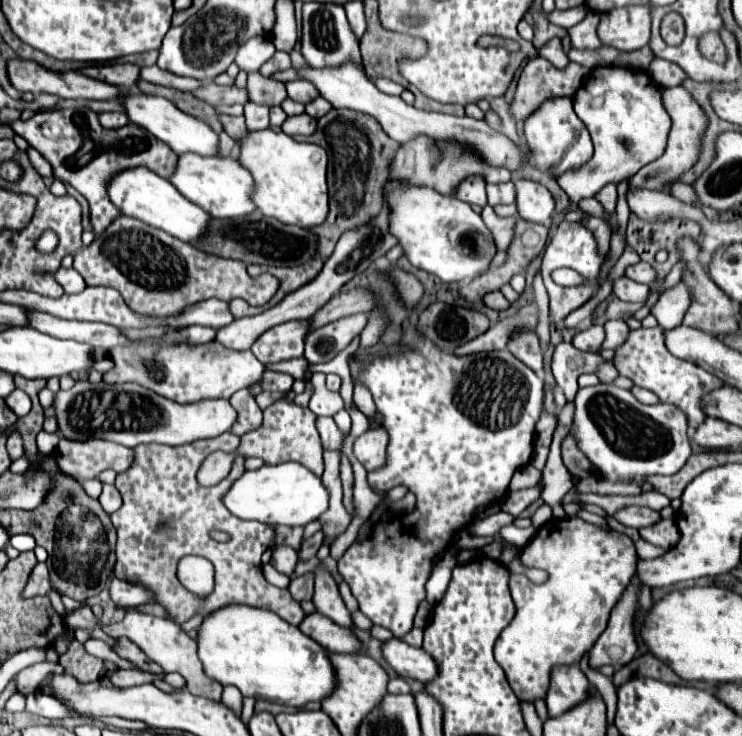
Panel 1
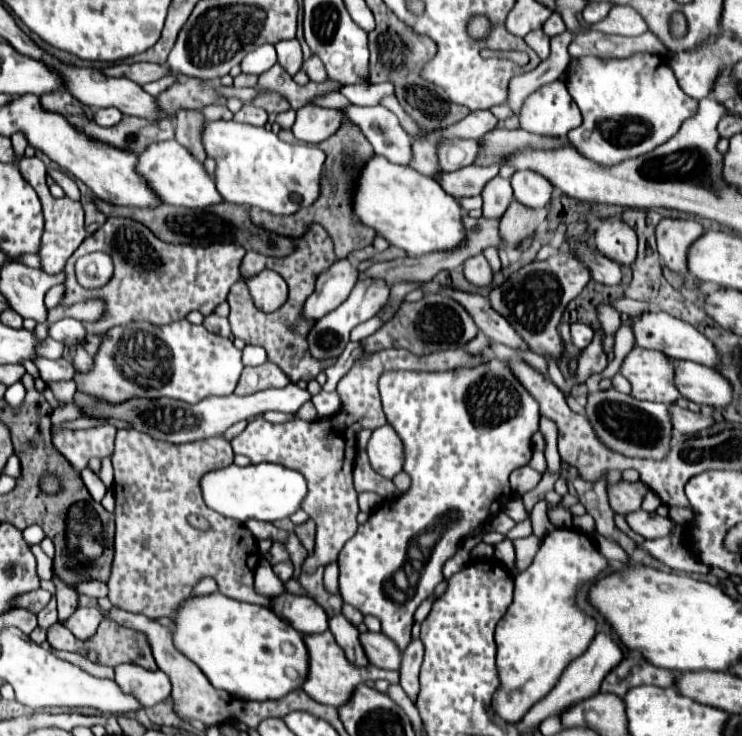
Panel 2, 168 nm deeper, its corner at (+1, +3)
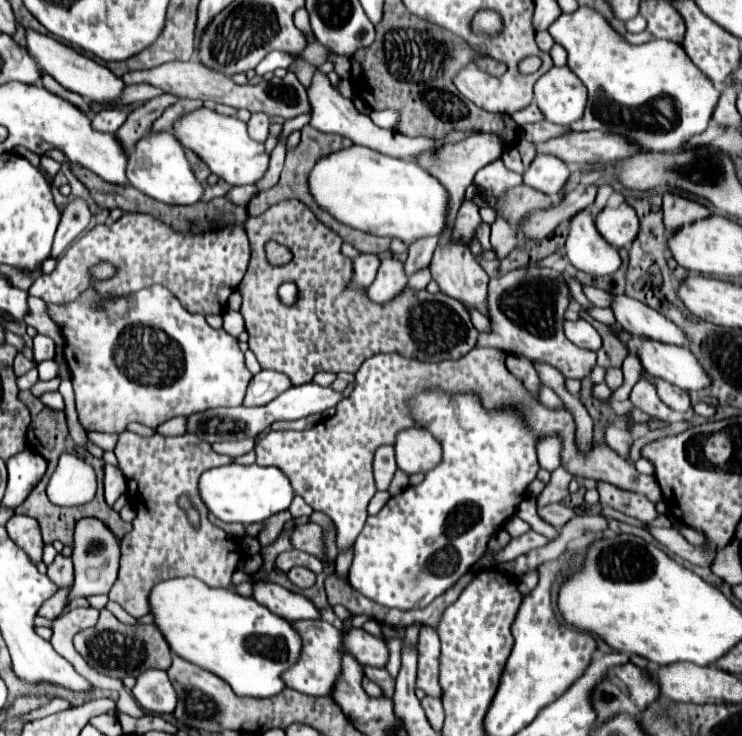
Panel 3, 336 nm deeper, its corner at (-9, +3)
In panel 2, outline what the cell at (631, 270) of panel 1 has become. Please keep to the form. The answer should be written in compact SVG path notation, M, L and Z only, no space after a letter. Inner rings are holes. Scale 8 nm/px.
M602 222L598 226L598 240L594 240L594 244L598 244L598 252L602 256L618 262L620 266L632 266L636 260L636 236L626 234L634 234L628 224Z

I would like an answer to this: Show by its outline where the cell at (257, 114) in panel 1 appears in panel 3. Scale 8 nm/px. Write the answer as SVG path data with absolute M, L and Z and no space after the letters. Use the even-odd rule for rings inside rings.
M252 114L252 118L248 120L248 134L256 142L264 142L268 138L268 128L270 128L270 116Z

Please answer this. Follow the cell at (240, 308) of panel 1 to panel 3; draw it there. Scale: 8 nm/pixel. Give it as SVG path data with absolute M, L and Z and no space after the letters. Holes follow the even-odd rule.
M284 200L274 204L264 214L256 218L248 218L244 222L252 258L248 272L240 284L242 294L242 308L240 314L246 322L246 332L250 334L250 350L256 354L262 370L276 370L290 378L292 386L306 384L318 372L356 372L364 360L378 352L396 352L406 358L416 358L422 362L440 362L440 360L456 360L468 354L476 346L478 330L472 326L470 314L466 312L464 304L438 292L430 294L426 290L412 290L404 288L394 300L384 304L374 304L366 296L366 288L352 288L352 260L340 254L340 238L328 226L320 224L316 216L300 204L300 200ZM268 240L276 240L278 244L290 248L292 260L286 266L270 266L266 260L264 244ZM284 282L294 282L298 288L298 298L292 306L286 306L280 296L278 288Z

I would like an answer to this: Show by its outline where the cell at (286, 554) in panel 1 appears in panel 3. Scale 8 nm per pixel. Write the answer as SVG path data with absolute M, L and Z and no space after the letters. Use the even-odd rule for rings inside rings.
M292 568L290 572L288 572L288 578L290 578L290 582L294 584L294 586L298 586L298 588L310 588L314 582L316 582L316 574L312 572L312 570L308 570L308 568Z

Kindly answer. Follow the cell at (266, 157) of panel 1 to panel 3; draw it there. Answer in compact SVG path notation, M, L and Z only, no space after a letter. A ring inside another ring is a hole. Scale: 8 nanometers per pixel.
M206 106L188 112L186 116L178 118L172 128L176 140L182 144L182 148L192 150L218 178L226 180L232 186L240 184L256 184L262 174L268 168L270 156L264 152L264 144L254 142L248 136L246 122L234 118L234 116L222 116Z

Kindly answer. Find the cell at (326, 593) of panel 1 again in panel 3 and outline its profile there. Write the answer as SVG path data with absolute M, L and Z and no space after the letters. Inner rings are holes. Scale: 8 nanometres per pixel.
M364 666L364 674L382 688L382 696L386 698L392 698L394 696L394 684L396 680L384 670L384 668L370 668L370 666Z

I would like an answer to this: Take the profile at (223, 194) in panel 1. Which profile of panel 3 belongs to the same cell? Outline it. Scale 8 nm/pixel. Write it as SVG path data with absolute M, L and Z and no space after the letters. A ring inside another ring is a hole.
M152 132L136 142L126 164L128 182L146 196L164 204L196 204L202 198L202 184L194 178L194 172L184 156L184 148L172 132Z

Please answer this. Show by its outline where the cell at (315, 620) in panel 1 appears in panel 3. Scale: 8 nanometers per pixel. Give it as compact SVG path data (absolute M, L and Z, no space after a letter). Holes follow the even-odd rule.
M254 582L252 584L252 598L266 606L270 612L282 616L284 620L300 620L300 618L320 618L314 604L304 598L302 594L290 592L274 582Z

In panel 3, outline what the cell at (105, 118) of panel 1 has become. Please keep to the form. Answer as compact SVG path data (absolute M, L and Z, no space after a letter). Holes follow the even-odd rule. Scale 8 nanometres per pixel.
M104 108L92 118L92 128L98 132L108 132L114 134L126 120L126 114L120 112L118 108Z

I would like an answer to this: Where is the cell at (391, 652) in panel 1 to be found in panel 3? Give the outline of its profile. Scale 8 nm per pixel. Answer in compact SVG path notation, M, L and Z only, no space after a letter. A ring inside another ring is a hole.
M350 628L342 632L342 654L354 656L362 666L384 668L388 660L386 642L368 634L362 628Z

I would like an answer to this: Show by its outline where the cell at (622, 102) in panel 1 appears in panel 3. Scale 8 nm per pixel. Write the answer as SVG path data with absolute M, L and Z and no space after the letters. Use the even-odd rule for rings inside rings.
M580 6L572 14L560 14L550 24L548 32L560 46L566 48L568 68L582 80L582 84L588 90L586 110L582 118L570 126L574 132L606 130L606 132L616 132L616 134L628 134L628 138L632 138L632 142L640 144L642 148L672 152L680 148L694 134L700 134L706 130L712 118L712 112L718 104L720 92L716 90L712 80L708 80L708 76L704 76L704 72L700 72L692 64L692 60L688 60L680 44L670 42L670 40L628 44L624 36L620 36L600 12L588 6Z

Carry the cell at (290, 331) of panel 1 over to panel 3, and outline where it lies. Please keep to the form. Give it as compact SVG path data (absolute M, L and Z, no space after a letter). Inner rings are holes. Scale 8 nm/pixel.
M360 254L354 260L354 280L352 286L356 288L366 288L374 282L376 272L380 266L380 258L376 254Z

